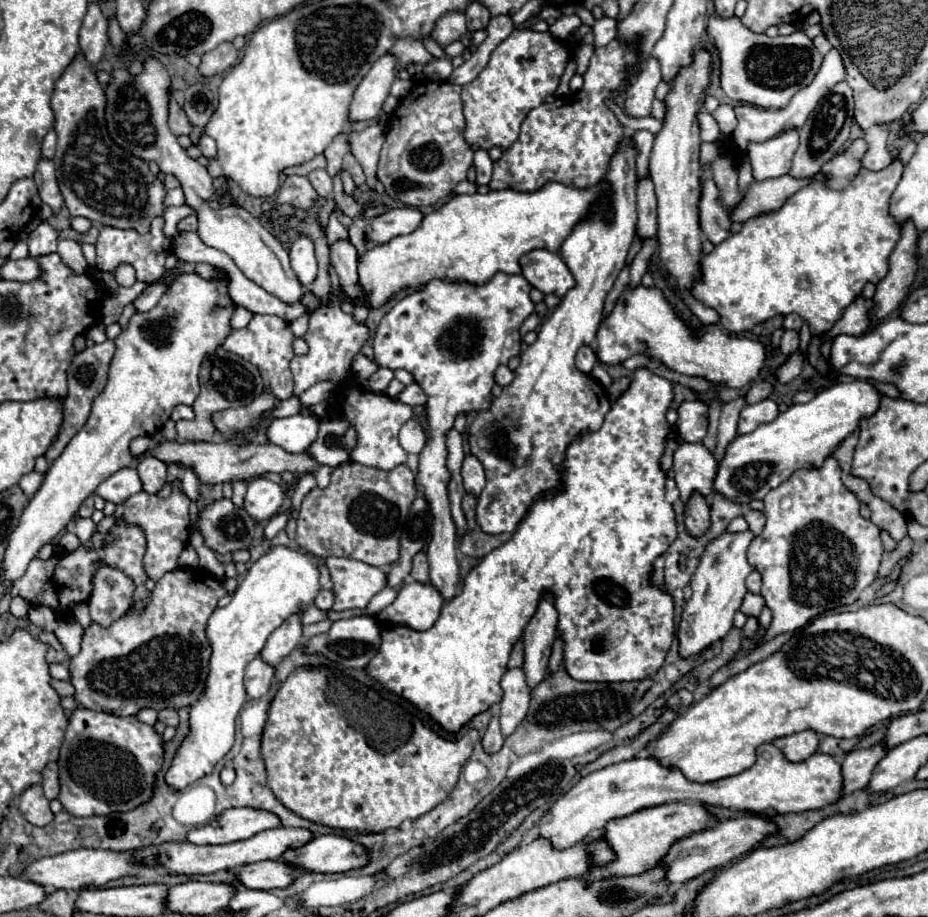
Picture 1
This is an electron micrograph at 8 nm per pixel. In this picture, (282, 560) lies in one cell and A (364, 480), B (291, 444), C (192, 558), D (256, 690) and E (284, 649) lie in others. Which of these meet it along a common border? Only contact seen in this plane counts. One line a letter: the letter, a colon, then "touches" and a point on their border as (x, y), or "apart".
A: touches (315, 555)
B: apart
C: apart
D: touches (244, 675)
E: touches (276, 628)

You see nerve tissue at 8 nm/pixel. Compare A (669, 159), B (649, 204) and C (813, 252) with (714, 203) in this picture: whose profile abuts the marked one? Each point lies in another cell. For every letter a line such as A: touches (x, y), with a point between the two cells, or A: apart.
A: touches (697, 203)
B: apart
C: touches (723, 240)

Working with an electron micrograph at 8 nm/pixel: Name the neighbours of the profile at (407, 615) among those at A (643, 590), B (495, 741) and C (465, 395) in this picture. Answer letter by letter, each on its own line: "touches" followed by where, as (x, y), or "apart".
A: touches (415, 628)
B: apart
C: touches (437, 589)

